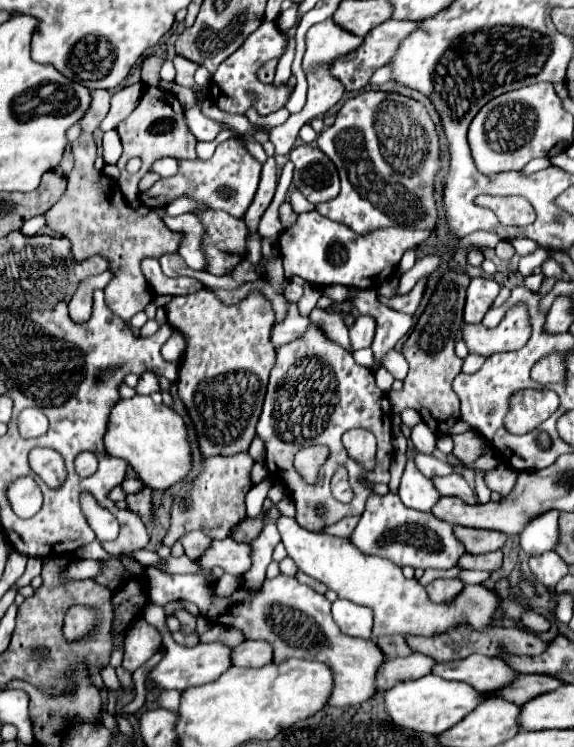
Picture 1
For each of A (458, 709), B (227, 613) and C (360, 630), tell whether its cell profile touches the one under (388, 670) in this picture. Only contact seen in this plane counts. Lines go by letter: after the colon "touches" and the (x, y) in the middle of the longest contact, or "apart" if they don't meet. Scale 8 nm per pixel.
A: touches (406, 680)
B: touches (377, 675)
C: apart

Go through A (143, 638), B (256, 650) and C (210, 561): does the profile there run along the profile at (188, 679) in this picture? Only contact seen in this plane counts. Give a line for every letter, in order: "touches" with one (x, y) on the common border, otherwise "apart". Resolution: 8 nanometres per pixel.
A: touches (154, 628)
B: touches (231, 656)
C: apart

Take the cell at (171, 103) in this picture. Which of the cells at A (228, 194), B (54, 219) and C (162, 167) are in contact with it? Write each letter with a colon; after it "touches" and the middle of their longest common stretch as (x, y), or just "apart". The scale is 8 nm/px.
A: touches (187, 159)
B: touches (121, 190)
C: touches (163, 158)

